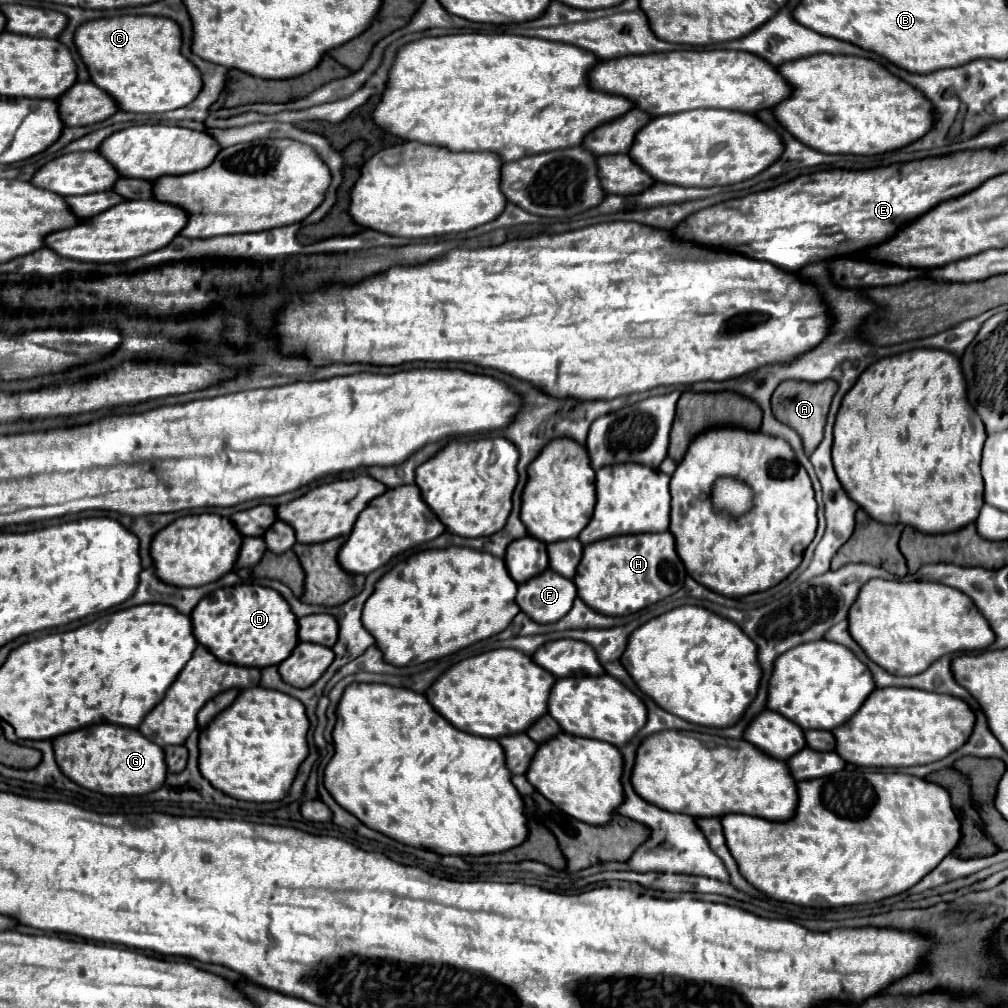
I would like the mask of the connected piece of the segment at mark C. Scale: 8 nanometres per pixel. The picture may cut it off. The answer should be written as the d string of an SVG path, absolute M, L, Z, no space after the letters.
M122 15L82 23L74 45L96 87L110 93L122 111L164 113L188 105L202 87L198 69L180 53L180 27L168 17Z

